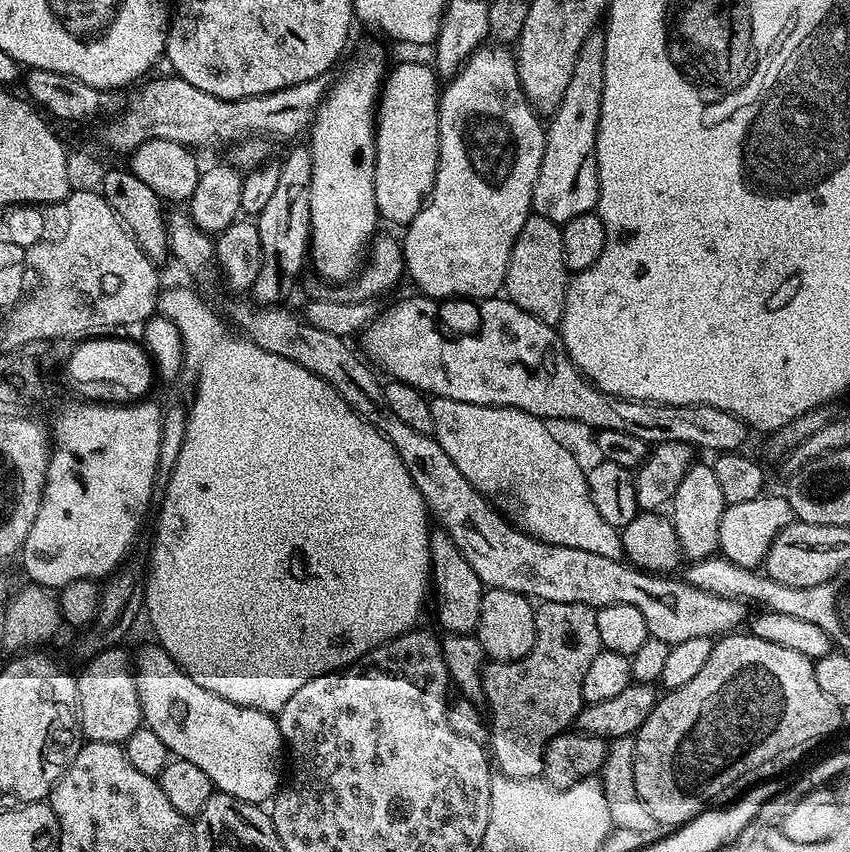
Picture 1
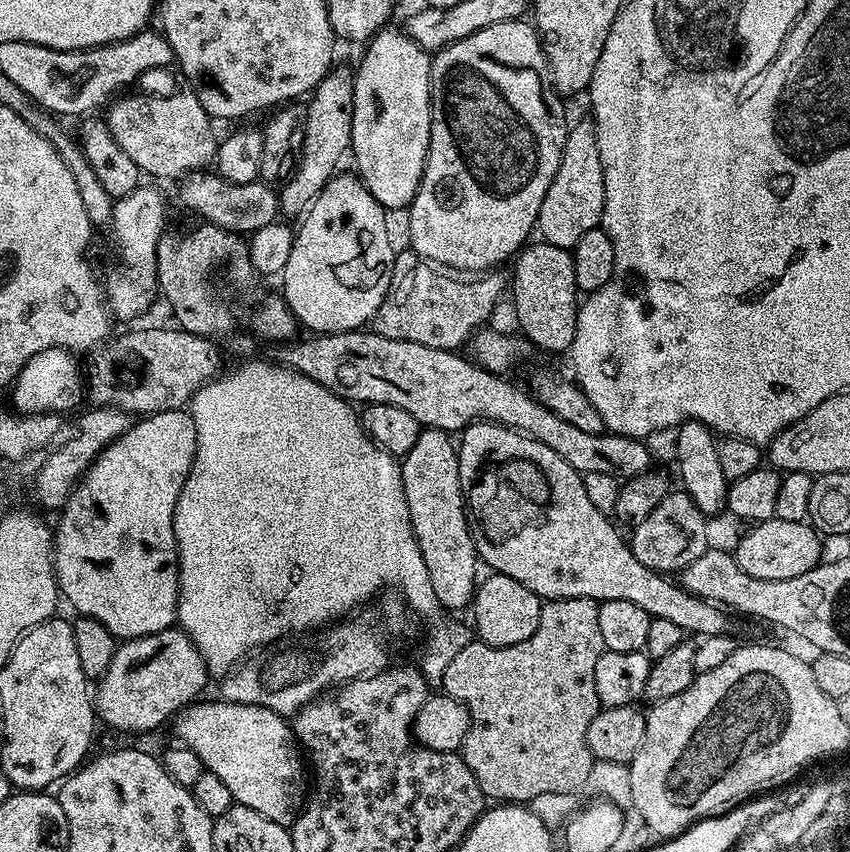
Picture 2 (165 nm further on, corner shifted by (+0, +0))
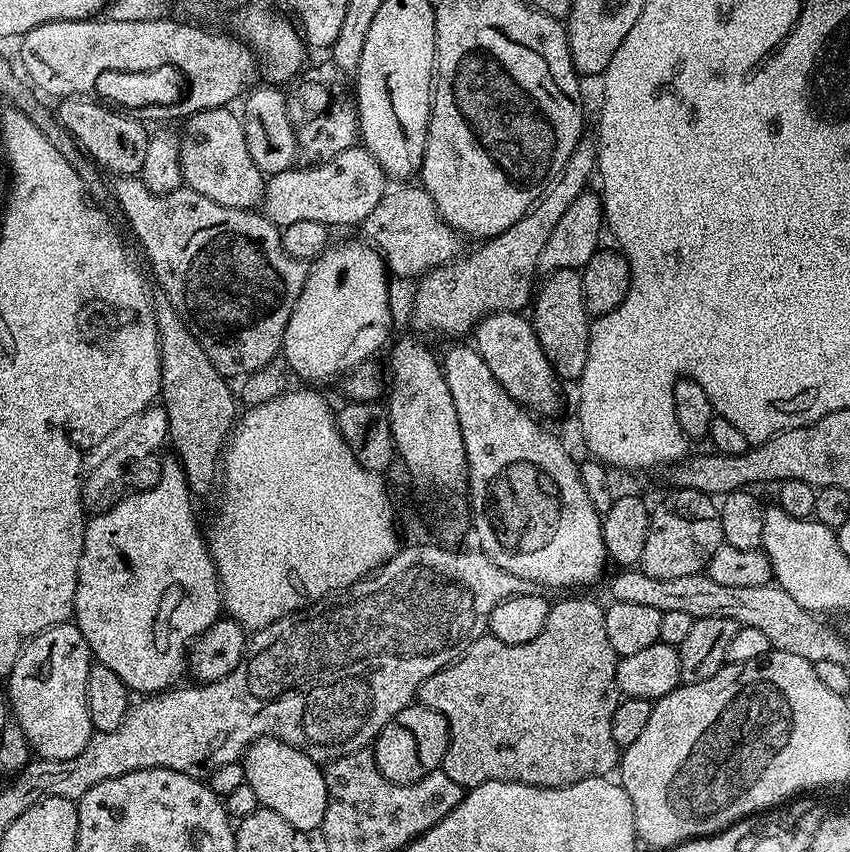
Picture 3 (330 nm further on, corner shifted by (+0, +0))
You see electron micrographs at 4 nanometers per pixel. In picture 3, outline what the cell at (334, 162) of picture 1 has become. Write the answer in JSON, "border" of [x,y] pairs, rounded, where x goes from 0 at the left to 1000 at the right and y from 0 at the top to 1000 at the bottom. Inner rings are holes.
{"border":[[[424,279],[394,286],[372,302],[341,378],[336,378],[332,423],[358,448],[404,442],[422,427],[436,424],[438,417],[458,403],[461,357],[456,353],[459,324],[451,300]]]}

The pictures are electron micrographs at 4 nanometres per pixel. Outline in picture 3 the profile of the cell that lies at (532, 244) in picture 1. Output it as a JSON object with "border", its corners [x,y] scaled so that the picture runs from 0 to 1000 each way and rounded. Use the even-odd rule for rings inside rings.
{"border":[[[658,315],[655,319],[644,320],[639,329],[629,339],[624,357],[626,386],[631,388],[633,401],[660,447],[681,447],[685,434],[689,434],[694,406],[694,372],[687,358],[682,319],[675,315]]]}

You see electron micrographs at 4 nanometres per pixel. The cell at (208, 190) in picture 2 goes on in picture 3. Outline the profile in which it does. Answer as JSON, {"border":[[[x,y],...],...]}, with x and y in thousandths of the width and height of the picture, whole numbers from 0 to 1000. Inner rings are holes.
{"border":[[[427,171],[402,176],[388,190],[345,195],[334,202],[321,202],[314,208],[308,236],[309,252],[331,269],[341,261],[379,261],[427,264],[428,258],[445,242],[454,224],[454,204],[449,195]]]}

